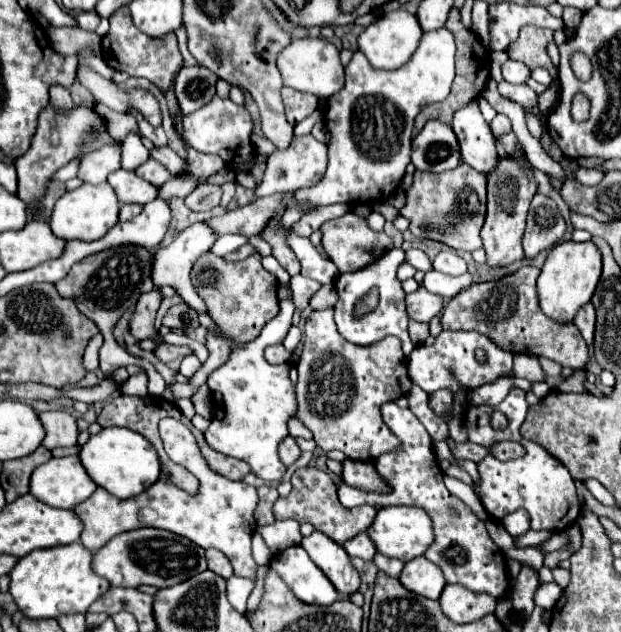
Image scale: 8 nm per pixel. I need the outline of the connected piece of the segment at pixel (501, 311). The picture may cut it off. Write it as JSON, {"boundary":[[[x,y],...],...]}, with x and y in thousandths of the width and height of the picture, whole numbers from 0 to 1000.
{"boundary":[[[837,422],[831,432],[815,435],[805,445],[757,451],[754,457],[731,467],[715,486],[712,517],[734,524],[770,524],[812,555],[882,565],[924,587],[940,584],[950,568],[947,546],[940,543],[928,514],[902,514],[873,495],[863,470],[866,435],[866,422]]]}

